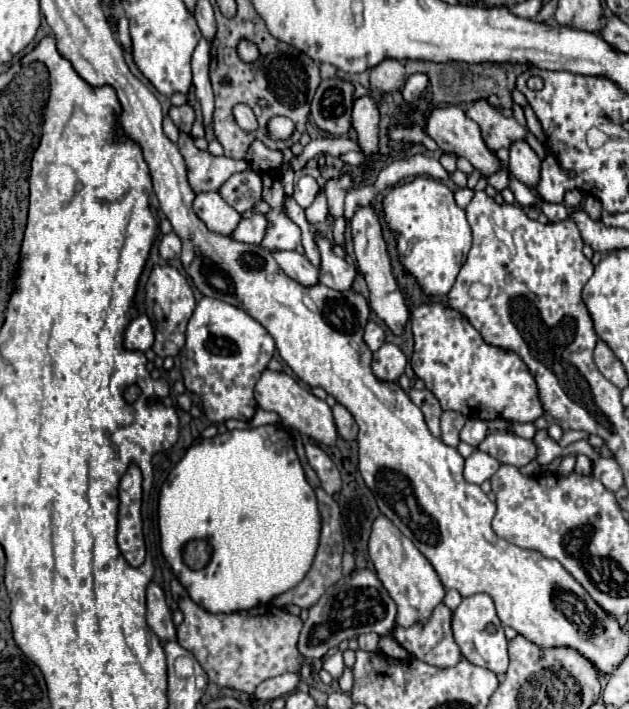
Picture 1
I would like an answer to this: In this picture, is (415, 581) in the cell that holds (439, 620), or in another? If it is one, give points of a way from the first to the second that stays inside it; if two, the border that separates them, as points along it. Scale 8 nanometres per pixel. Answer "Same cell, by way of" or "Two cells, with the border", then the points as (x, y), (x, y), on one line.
Two cells, with the border (396, 623), (409, 627), (415, 622), (425, 621), (429, 618), (431, 612), (439, 604), (443, 603)

